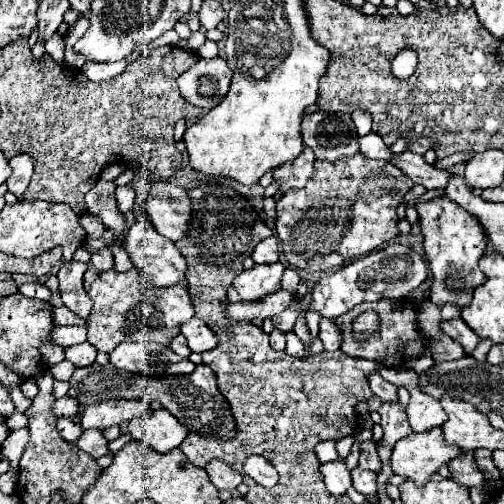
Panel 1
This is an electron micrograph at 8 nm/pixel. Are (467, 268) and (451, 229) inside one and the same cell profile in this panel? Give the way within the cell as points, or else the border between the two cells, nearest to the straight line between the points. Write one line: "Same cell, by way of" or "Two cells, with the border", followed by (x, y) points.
Same cell, by way of (448, 238)

